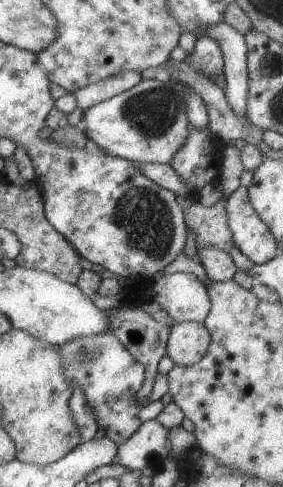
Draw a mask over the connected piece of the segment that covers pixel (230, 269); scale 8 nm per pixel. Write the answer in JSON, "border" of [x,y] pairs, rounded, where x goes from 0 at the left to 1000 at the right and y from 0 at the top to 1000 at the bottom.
{"border":[[[742,501],[703,505],[689,530],[703,534],[724,563],[746,575],[820,575],[830,556],[841,556],[809,522]]]}

